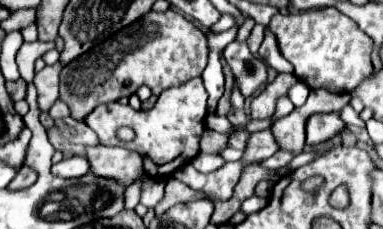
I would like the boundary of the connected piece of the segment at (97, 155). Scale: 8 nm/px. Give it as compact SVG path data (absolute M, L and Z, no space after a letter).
M87 146L87 160L89 160L89 172L95 176L111 178L125 188L135 184L143 178L143 164L141 156L137 152L125 150L125 148L105 148L105 146Z

